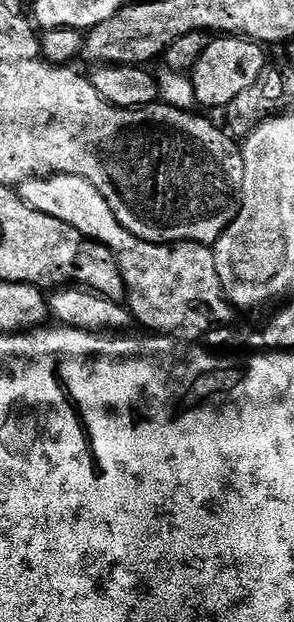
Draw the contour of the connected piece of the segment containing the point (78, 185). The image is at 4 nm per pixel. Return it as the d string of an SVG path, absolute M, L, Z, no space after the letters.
M51 174L49 176L35 176L23 182L20 187L22 199L36 212L44 212L48 216L56 216L56 220L64 220L64 224L72 224L72 228L76 228L76 232L80 232L86 238L90 238L93 242L99 242L114 254L114 259L118 261L120 272L124 276L124 284L126 285L125 305L130 307L130 313L133 314L135 323L140 327L147 326L147 331L157 332L162 336L169 336L179 340L198 340L205 336L214 326L220 326L231 321L230 313L232 307L226 301L226 293L222 291L220 284L220 276L216 276L216 260L214 259L214 251L211 247L201 246L199 242L175 242L173 244L159 244L156 242L145 242L136 236L132 236L132 232L128 232L128 228L124 228L120 224L120 220L116 220L116 216L112 212L112 208L108 208L108 200L104 200L104 196L100 196L100 192L96 192L96 188L92 188L92 184L88 184L88 180L84 180L80 176L72 176L71 174Z

